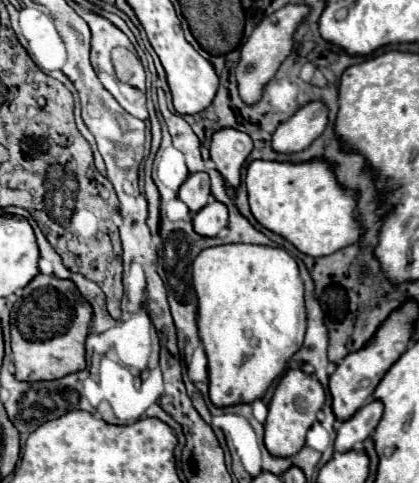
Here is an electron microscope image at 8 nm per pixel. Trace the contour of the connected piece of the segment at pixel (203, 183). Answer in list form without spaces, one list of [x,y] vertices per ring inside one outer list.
[[[207,172],[191,174],[183,182],[181,192],[177,192],[177,196],[189,206],[191,212],[197,212],[199,208],[203,208],[213,198],[211,196],[211,186],[209,186],[209,174]]]

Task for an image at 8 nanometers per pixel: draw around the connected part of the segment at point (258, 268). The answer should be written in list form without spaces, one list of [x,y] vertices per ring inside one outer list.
[[[221,244],[203,250],[195,262],[193,262],[193,286],[197,292],[197,324],[199,324],[199,336],[203,342],[203,348],[207,352],[209,360],[209,396],[211,402],[217,406],[231,406],[237,402],[253,402],[263,398],[269,384],[285,370],[287,360],[303,346],[305,330],[307,330],[307,308],[305,308],[305,286],[299,278],[299,266],[297,260],[285,250],[285,248],[273,248],[273,246],[259,246],[259,244]]]

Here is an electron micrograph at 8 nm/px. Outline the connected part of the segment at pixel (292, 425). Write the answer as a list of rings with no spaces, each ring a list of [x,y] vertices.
[[[299,366],[285,372],[279,380],[275,394],[269,402],[269,414],[265,420],[265,446],[275,456],[293,456],[305,444],[305,434],[317,420],[317,412],[325,404],[325,386],[311,374],[303,372]]]

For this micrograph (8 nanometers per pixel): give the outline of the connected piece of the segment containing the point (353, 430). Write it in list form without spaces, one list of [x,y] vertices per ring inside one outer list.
[[[371,398],[349,420],[345,420],[339,426],[337,438],[335,438],[335,450],[347,452],[347,450],[355,448],[377,428],[381,416],[383,416],[383,402],[377,398]]]

